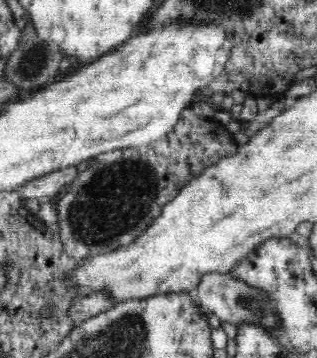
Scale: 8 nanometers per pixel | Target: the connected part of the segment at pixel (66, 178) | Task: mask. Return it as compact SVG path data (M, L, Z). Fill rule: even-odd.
M72 166L55 171L54 173L20 186L17 192L20 197L30 199L35 199L36 197L52 197L59 192L59 189L63 185L71 184L75 180L75 177L79 175L81 168L82 166Z

